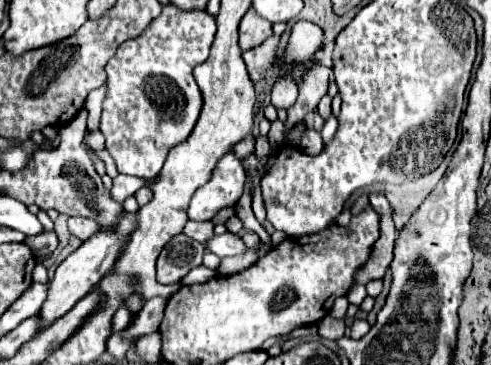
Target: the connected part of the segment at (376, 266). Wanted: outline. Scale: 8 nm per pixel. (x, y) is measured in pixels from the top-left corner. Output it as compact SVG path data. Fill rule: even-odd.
M372 191L370 193L370 205L380 213L380 237L376 239L376 245L372 247L372 253L368 261L360 267L360 273L356 273L356 281L360 285L366 285L372 279L382 279L390 261L392 261L392 249L396 241L396 225L394 225L394 213L390 203L382 193Z

